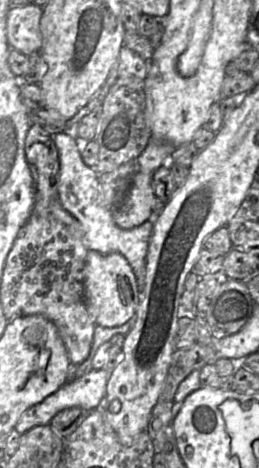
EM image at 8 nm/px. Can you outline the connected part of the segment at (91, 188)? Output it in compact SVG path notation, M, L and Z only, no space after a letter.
M63 132L52 136L59 156L57 192L61 206L81 224L84 233L83 242L88 251L93 250L102 254L119 252L126 258L136 276L138 292L142 293L153 224L147 220L132 229L119 228L114 223L112 210L102 204L98 174L83 162L79 140Z

